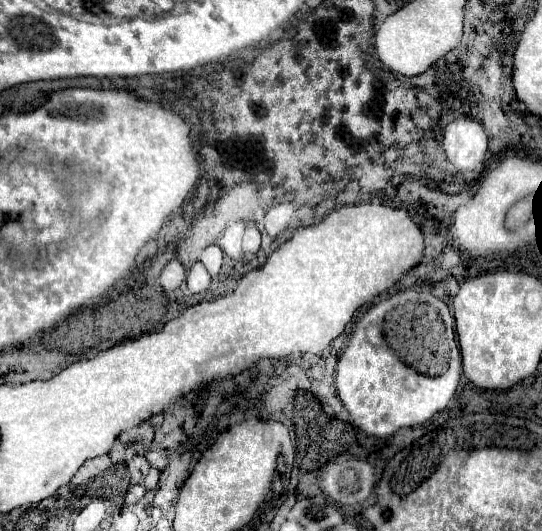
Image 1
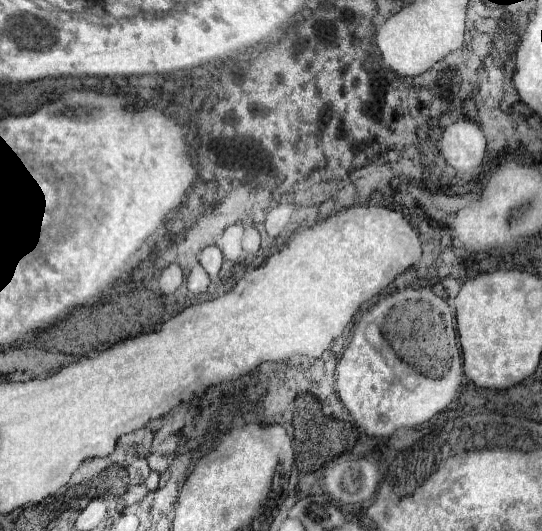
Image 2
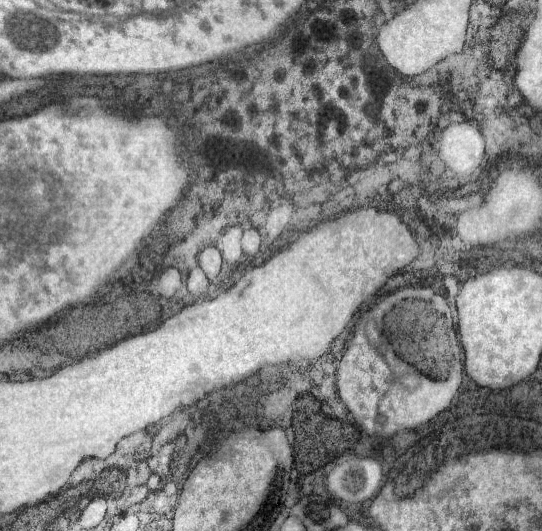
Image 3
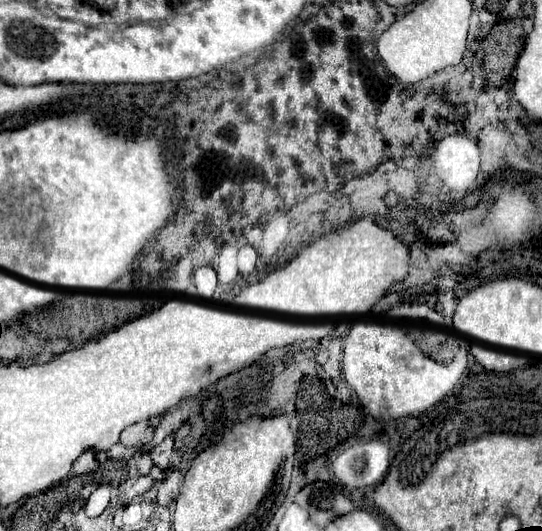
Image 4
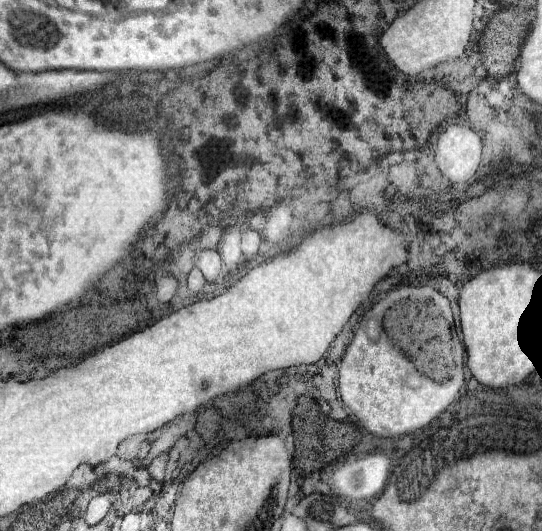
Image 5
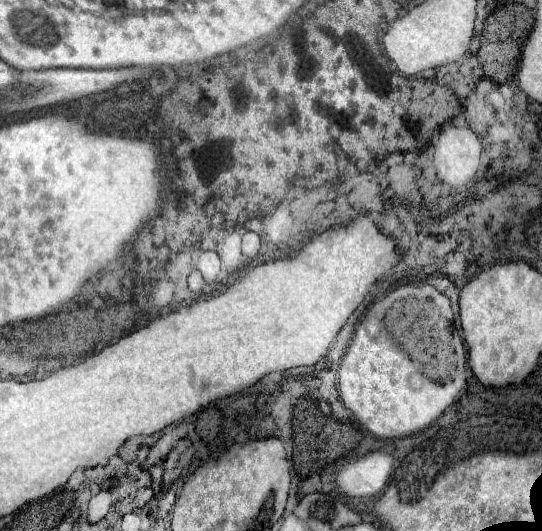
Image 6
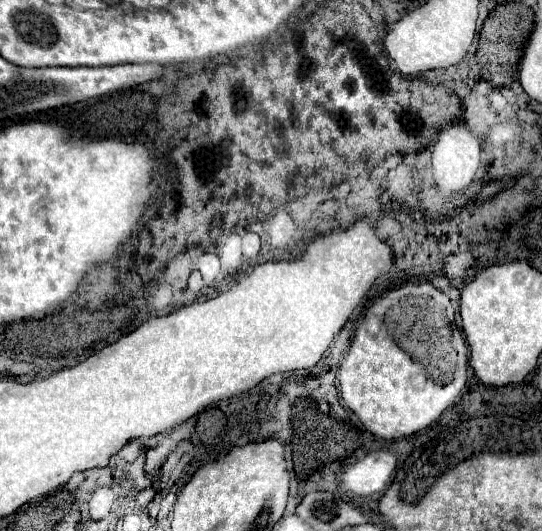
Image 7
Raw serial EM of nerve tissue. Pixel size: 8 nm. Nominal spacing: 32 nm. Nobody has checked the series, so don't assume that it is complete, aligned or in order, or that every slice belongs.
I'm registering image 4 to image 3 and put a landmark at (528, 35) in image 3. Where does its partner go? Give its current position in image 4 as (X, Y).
(526, 45)

